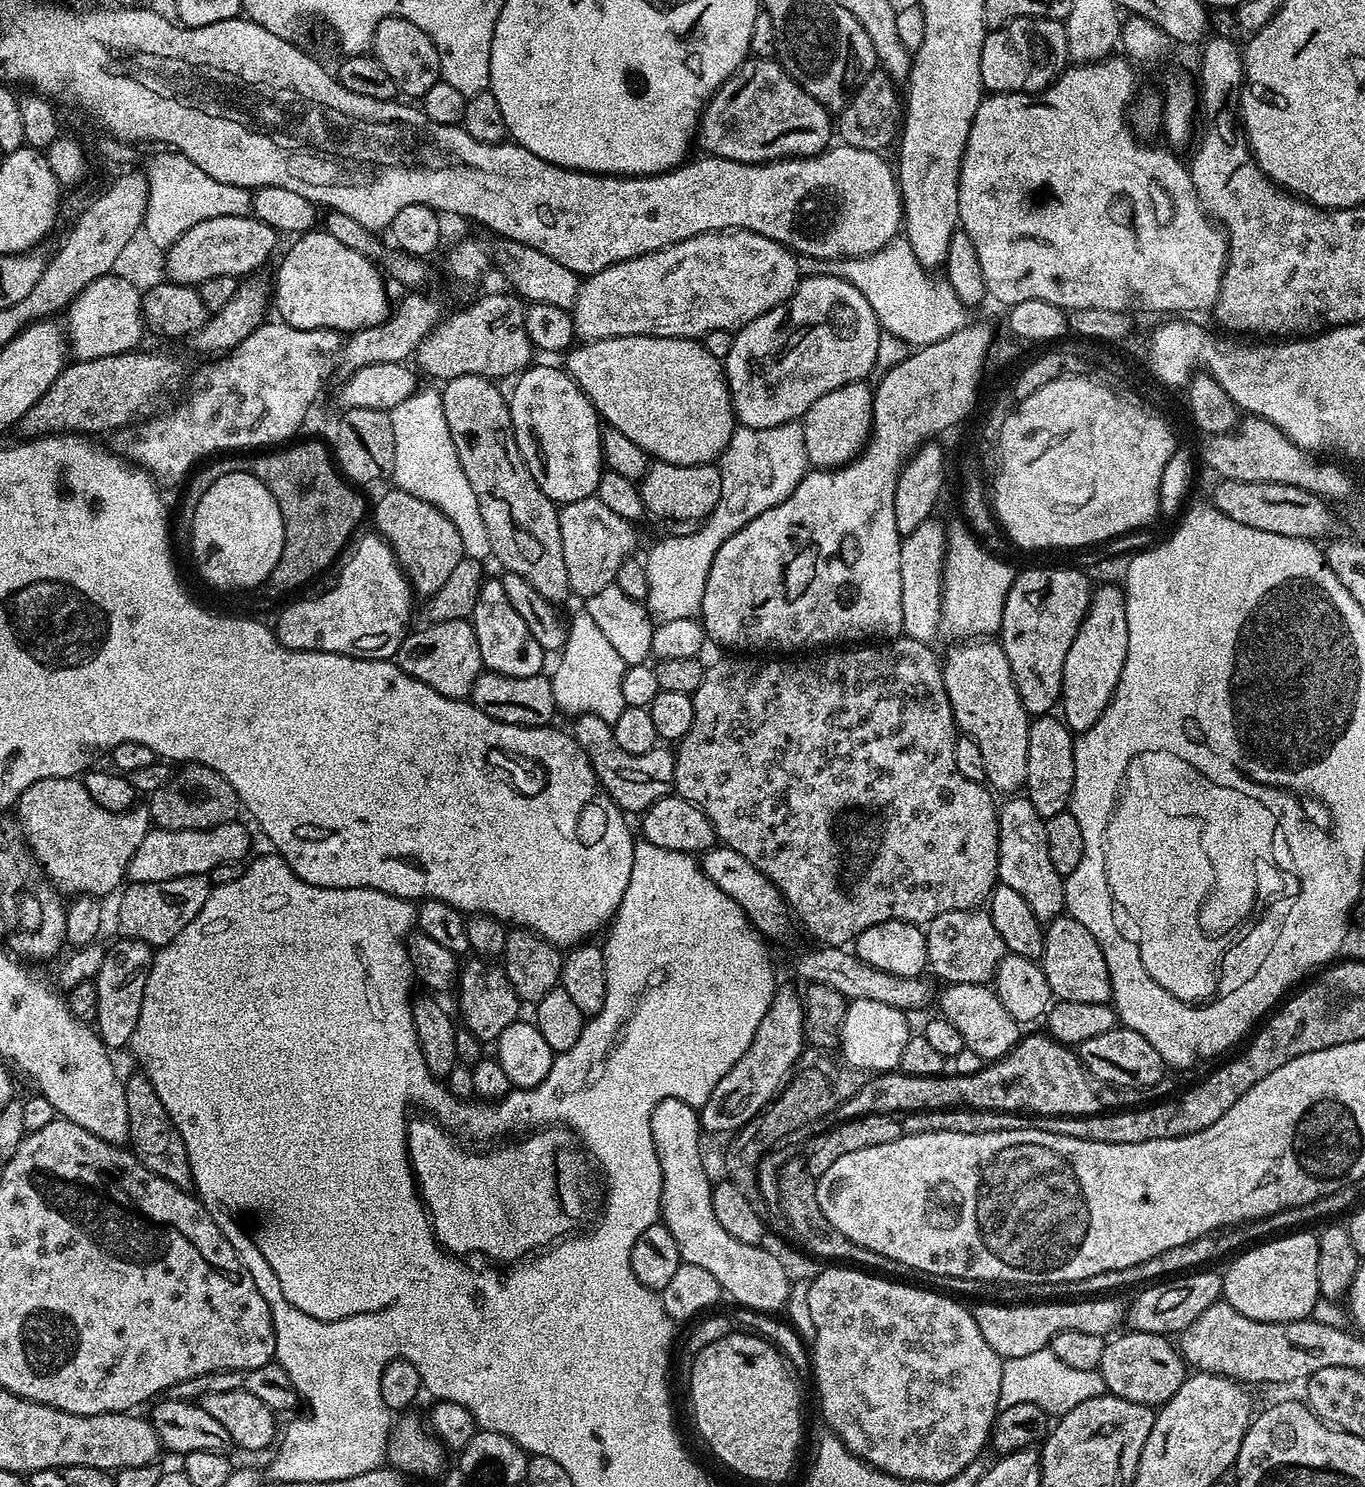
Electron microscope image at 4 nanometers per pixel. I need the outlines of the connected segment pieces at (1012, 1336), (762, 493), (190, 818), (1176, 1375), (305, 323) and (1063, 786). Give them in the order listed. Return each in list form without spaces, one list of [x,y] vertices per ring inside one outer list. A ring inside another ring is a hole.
[[[1071,1298],[1065,1304],[1060,1302],[1025,1302],[1022,1304],[1001,1304],[999,1302],[980,1302],[977,1308],[971,1309],[974,1322],[978,1322],[978,1330],[982,1330],[982,1338],[990,1342],[990,1350],[994,1350],[1004,1360],[1025,1357],[1034,1351],[1042,1350],[1051,1345],[1052,1339],[1062,1330],[1082,1330],[1082,1334],[1098,1334],[1107,1337],[1121,1327],[1126,1316],[1126,1308],[1112,1298]]]
[[[796,422],[769,428],[738,426],[732,432],[718,467],[722,473],[722,494],[718,498],[718,506],[714,506],[698,532],[689,537],[665,535],[646,555],[650,578],[646,607],[657,621],[699,617],[706,578],[710,574],[714,554],[718,554],[719,544],[742,530],[746,522],[754,522],[758,514],[770,510],[770,506],[778,506],[778,502],[792,495],[810,468],[803,427]]]
[[[191,762],[177,767],[161,789],[153,792],[146,807],[151,823],[166,830],[202,830],[237,819],[242,805],[234,786],[210,766]],[[180,768],[180,769],[179,769]],[[150,801],[150,802],[148,802]]]
[[[1124,1330],[1105,1343],[1099,1371],[1111,1395],[1130,1402],[1159,1406],[1176,1393],[1178,1386],[1182,1386],[1186,1378],[1184,1368],[1186,1361],[1169,1337]]]
[[[323,230],[305,232],[293,240],[296,241],[276,268],[274,312],[279,319],[298,330],[332,328],[341,334],[378,326],[388,319],[390,304],[388,308],[385,277],[369,257],[342,246],[338,238]]]
[[[1056,714],[1035,717],[1028,725],[1030,750],[1026,762],[1027,800],[1043,818],[1065,811],[1072,803],[1074,790],[1074,733]]]

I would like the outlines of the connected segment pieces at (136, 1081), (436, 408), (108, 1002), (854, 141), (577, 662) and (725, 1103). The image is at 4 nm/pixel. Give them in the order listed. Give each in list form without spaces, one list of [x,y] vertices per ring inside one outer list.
[[[136,1070],[132,1077],[124,1080],[126,1090],[126,1114],[130,1118],[128,1144],[130,1151],[154,1174],[166,1178],[166,1182],[174,1182],[174,1186],[191,1189],[193,1187],[190,1158],[186,1154],[186,1142],[182,1142],[182,1134],[178,1134],[178,1126],[166,1114],[166,1106],[162,1106],[162,1098],[154,1090],[154,1082],[145,1076],[143,1071]]]
[[[421,387],[404,402],[391,409],[394,426],[394,470],[391,483],[397,488],[430,502],[450,522],[462,538],[465,557],[469,560],[487,561],[492,556],[490,538],[486,534],[486,522],[482,522],[482,510],[478,510],[478,498],[470,490],[466,470],[458,462],[458,450],[454,450],[454,438],[450,438],[450,426],[446,426],[446,414],[442,414],[442,398],[437,389]]]
[[[117,939],[117,944],[108,944],[104,949],[102,967],[94,981],[98,994],[95,1027],[100,1033],[100,1040],[110,1050],[127,1049],[132,1042],[132,1035],[138,1026],[138,1014],[142,1006],[142,994],[146,990],[146,978],[152,971],[152,945],[141,940]]]
[[[873,70],[856,88],[856,93],[847,97],[838,113],[834,128],[841,144],[849,144],[858,150],[883,153],[897,143],[902,127],[902,92],[897,81],[891,80],[884,72]]]
[[[584,606],[578,607],[572,620],[567,621],[568,639],[559,653],[560,661],[550,672],[554,702],[561,713],[569,712],[575,718],[582,714],[594,714],[609,722],[618,718],[625,708],[622,698],[622,674],[625,662],[617,650],[602,634],[601,627],[594,622]]]
[[[777,987],[770,1010],[766,1012],[766,1018],[762,1018],[758,1034],[754,1034],[750,1050],[746,1050],[746,1054],[742,1054],[742,1058],[734,1062],[722,1082],[714,1086],[710,1098],[698,1109],[701,1124],[699,1127],[705,1133],[708,1131],[735,1134],[747,1126],[776,1099],[780,1089],[793,1075],[794,1069],[801,1063],[799,1060],[804,1052],[804,1044],[806,1045],[806,1033],[801,993],[792,988]]]

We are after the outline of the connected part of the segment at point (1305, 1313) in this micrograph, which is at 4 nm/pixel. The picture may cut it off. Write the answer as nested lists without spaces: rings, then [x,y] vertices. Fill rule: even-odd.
[[[1298,1230],[1290,1232],[1269,1240],[1256,1248],[1252,1248],[1246,1251],[1244,1254],[1239,1253],[1234,1259],[1236,1259],[1227,1270],[1223,1271],[1223,1299],[1227,1303],[1234,1307],[1234,1310],[1238,1310],[1240,1314],[1246,1316],[1246,1318],[1253,1318],[1254,1321],[1264,1322],[1288,1322],[1288,1321],[1300,1321],[1309,1319],[1312,1315],[1314,1303],[1320,1298],[1320,1287],[1318,1286],[1318,1240],[1319,1237],[1313,1232],[1300,1232],[1304,1230]]]

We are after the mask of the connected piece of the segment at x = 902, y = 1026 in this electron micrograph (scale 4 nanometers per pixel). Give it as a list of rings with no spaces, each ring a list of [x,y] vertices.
[[[864,1000],[851,1001],[845,1007],[844,1020],[840,1023],[838,1037],[838,1048],[840,1044],[841,1052],[839,1055],[842,1057],[843,1063],[850,1068],[863,1070],[868,1074],[879,1074],[899,1069],[902,1049],[905,1048],[910,1035],[907,1018],[909,1017],[904,1010],[896,1009],[885,1003]]]

